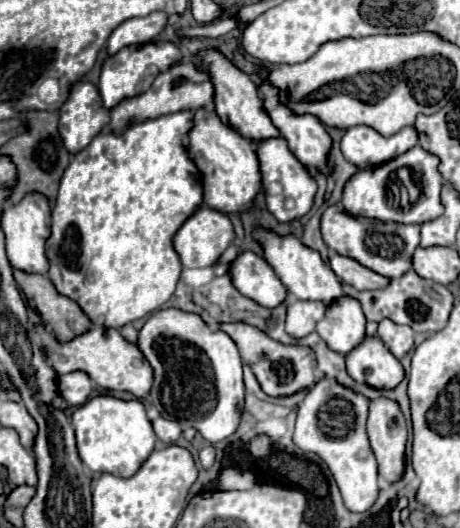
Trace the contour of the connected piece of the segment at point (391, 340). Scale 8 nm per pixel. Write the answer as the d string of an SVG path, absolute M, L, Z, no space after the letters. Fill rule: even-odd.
M390 319L378 323L378 337L398 359L402 359L414 345L414 331L408 325L394 325Z

